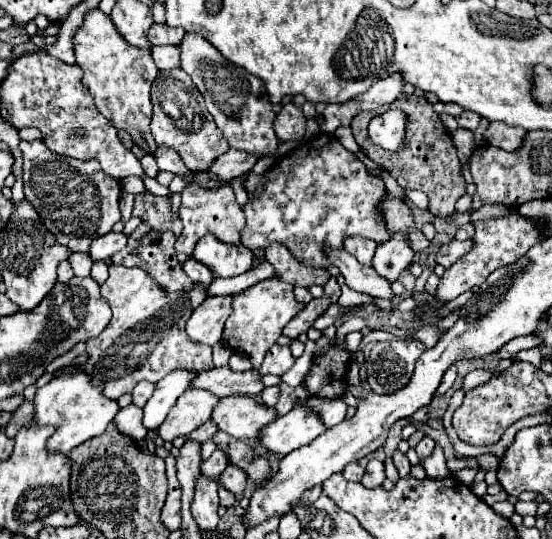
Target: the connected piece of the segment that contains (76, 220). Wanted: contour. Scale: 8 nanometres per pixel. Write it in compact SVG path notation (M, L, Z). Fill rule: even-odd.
M41 140L19 144L23 152L23 192L37 208L47 230L59 244L73 252L89 252L89 242L111 232L113 224L121 220L119 196L121 186L117 178L109 178L99 162L81 162L53 154Z

